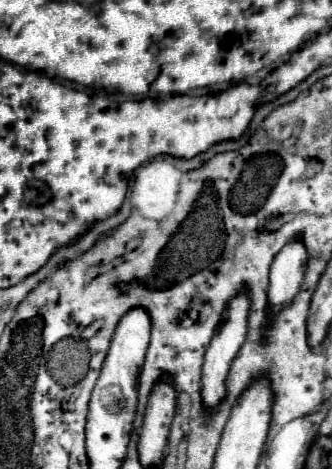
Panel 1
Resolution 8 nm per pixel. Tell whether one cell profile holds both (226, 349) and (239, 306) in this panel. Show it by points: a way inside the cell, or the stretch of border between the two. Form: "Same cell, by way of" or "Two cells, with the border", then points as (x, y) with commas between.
Same cell, by way of (232, 332)

